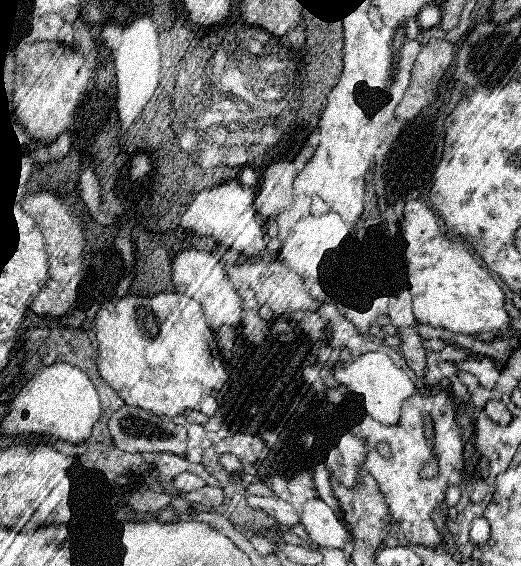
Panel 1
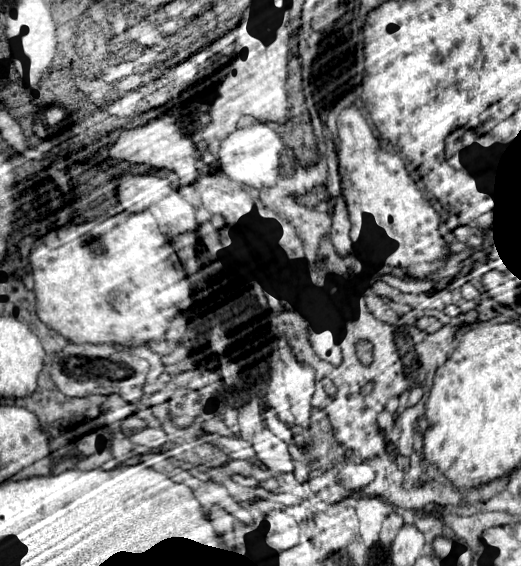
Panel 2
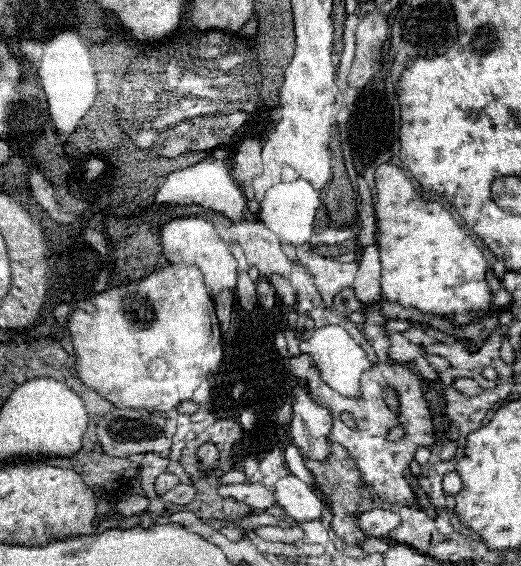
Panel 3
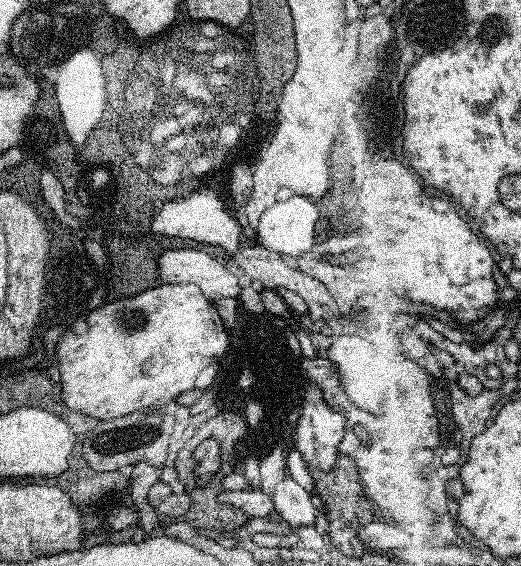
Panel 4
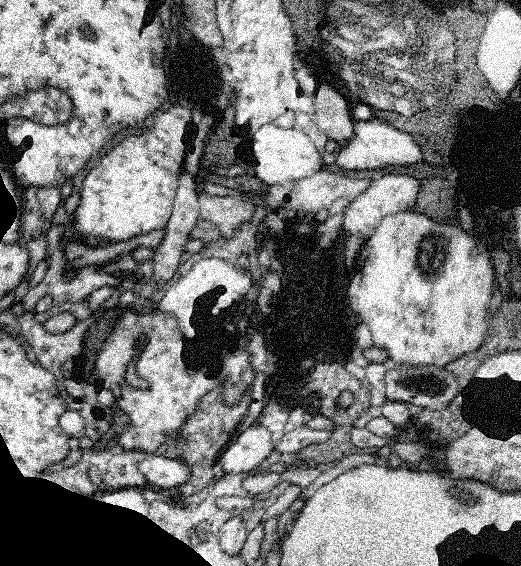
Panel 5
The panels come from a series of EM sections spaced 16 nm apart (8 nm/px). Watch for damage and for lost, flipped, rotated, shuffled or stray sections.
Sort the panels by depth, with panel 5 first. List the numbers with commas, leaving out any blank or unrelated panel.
5, 1, 3, 4, 2

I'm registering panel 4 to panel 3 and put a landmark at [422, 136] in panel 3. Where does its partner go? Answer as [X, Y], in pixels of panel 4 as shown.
[427, 132]

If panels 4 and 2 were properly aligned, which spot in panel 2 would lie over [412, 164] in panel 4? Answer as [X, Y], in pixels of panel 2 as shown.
[370, 114]

